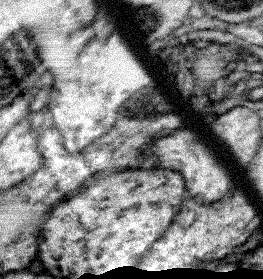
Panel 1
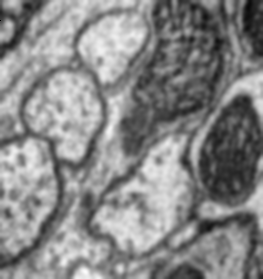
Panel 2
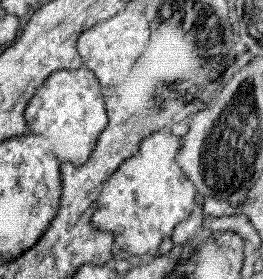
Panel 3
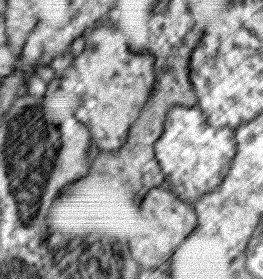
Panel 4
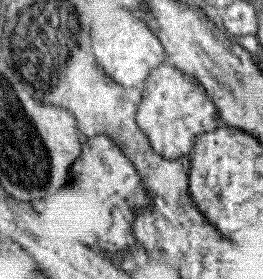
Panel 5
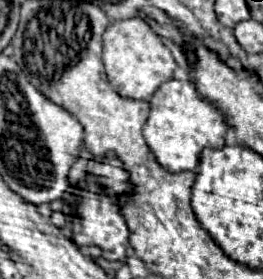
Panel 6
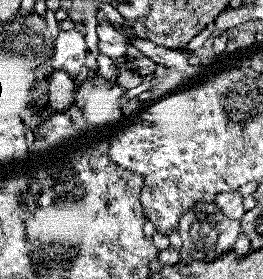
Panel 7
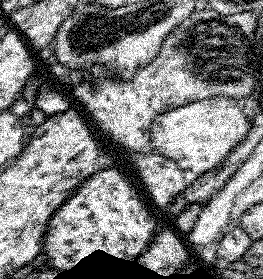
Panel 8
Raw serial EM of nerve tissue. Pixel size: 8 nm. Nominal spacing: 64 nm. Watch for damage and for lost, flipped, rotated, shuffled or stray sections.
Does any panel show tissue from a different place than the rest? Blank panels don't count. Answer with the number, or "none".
7

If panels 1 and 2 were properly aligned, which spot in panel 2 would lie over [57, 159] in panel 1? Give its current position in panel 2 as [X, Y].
[78, 246]

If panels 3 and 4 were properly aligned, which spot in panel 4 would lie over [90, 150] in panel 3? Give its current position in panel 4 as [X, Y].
[170, 121]

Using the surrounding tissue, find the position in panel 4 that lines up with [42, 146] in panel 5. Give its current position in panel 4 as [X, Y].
[55, 149]

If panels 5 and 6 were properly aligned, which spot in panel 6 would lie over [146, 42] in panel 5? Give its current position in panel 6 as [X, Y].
[159, 56]

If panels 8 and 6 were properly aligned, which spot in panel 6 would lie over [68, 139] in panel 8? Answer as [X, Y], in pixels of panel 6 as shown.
[155, 230]

